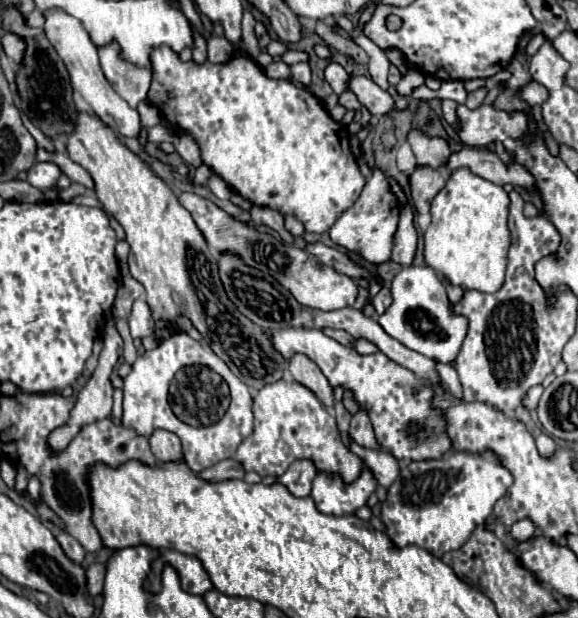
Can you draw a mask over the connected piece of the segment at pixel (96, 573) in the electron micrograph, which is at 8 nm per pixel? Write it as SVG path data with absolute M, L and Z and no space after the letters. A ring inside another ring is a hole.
M93 563L93 565L89 565L89 569L87 569L87 589L89 589L91 597L103 593L105 571L107 571L105 563Z

